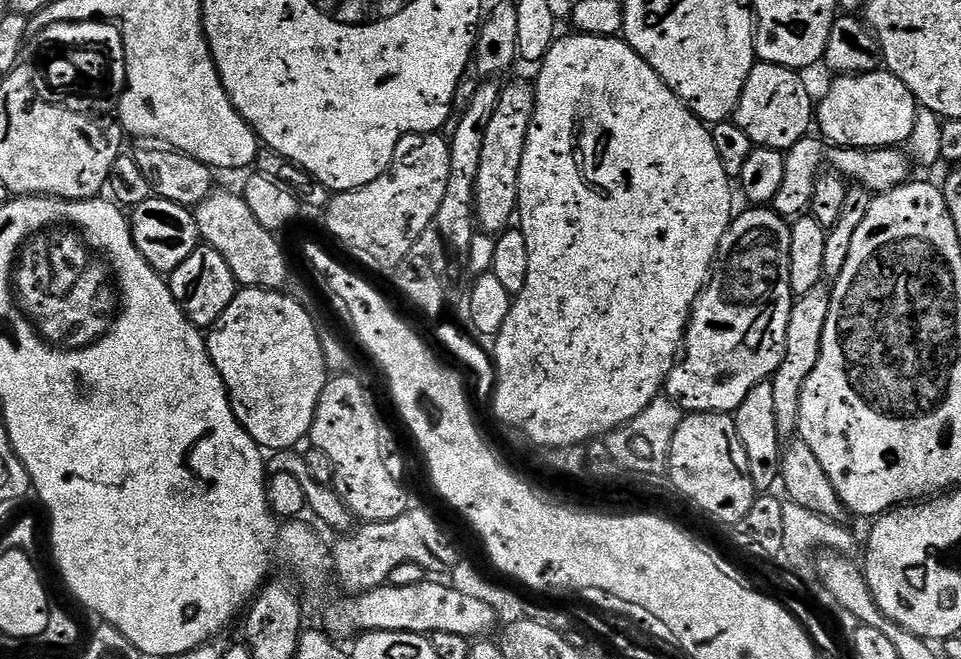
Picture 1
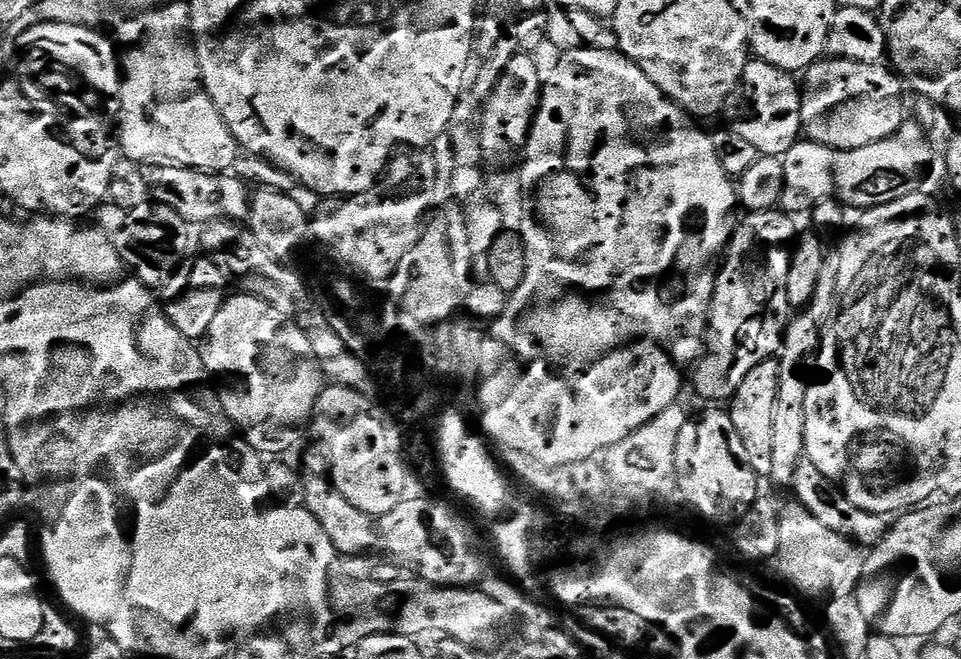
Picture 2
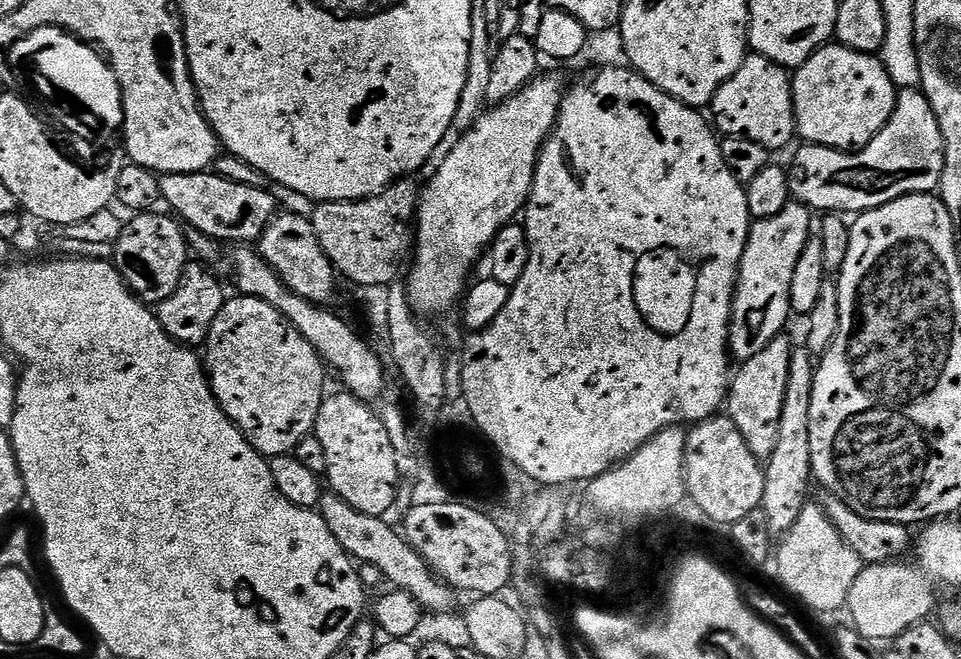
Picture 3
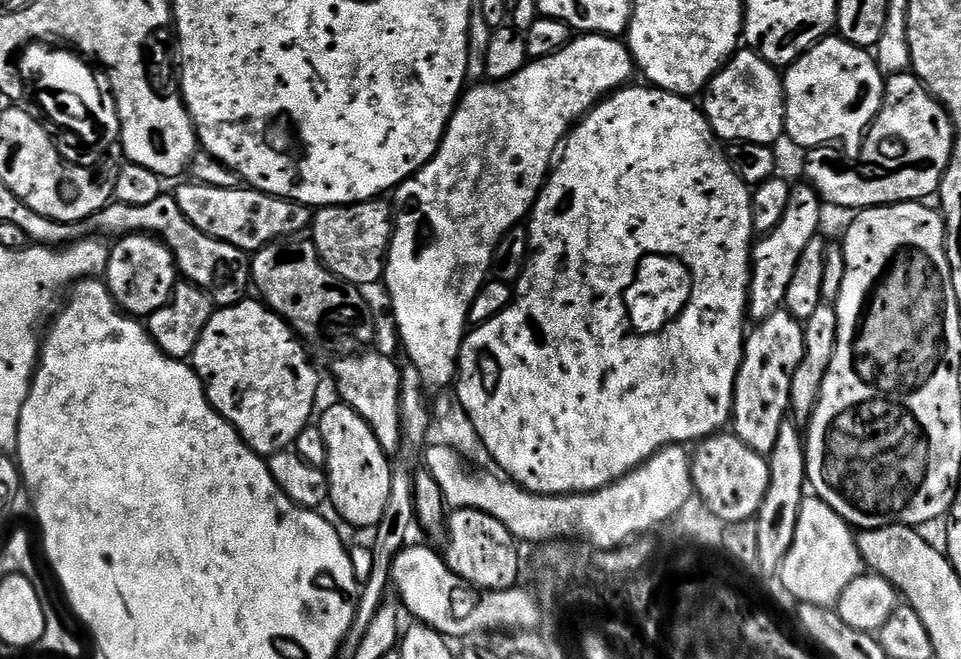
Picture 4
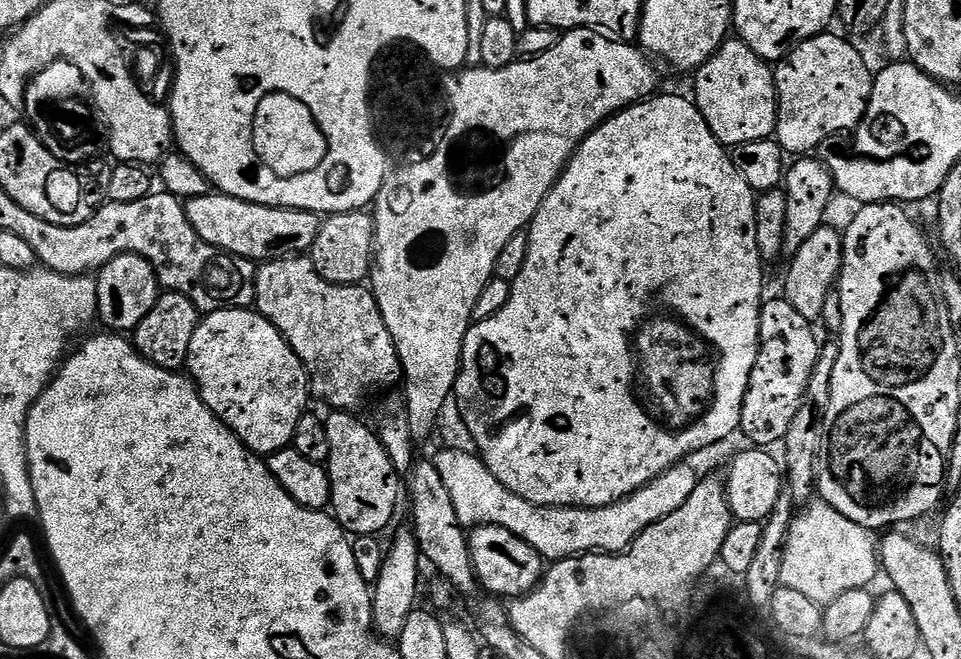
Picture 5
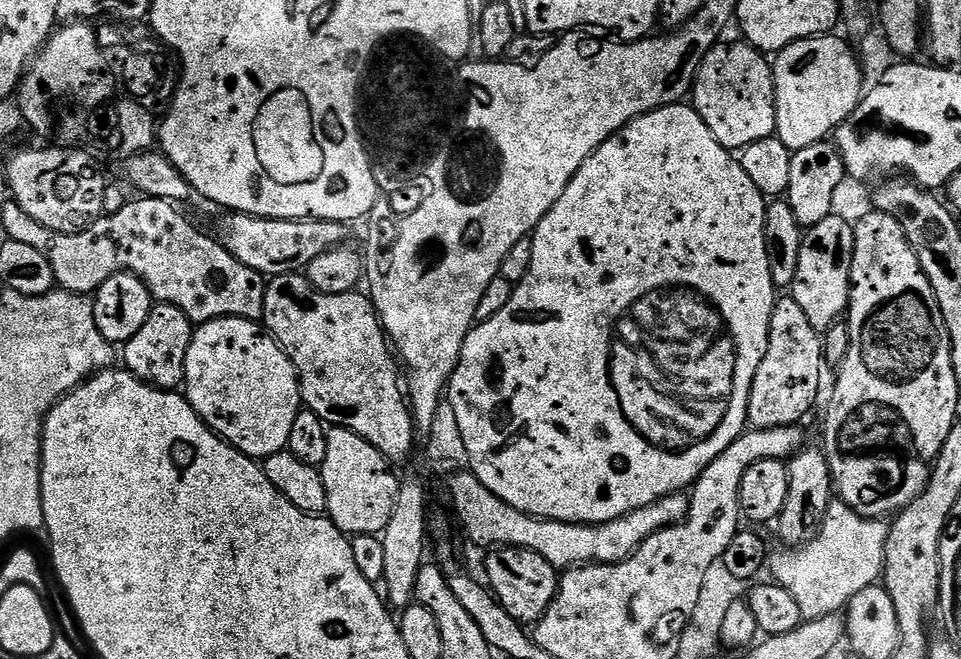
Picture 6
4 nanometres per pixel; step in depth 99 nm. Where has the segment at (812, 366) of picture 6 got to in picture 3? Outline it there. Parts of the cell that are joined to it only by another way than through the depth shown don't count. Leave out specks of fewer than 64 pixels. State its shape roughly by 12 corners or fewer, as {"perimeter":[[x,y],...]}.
{"perimeter":[[781,334],[735,369],[726,415],[766,462],[794,345]]}

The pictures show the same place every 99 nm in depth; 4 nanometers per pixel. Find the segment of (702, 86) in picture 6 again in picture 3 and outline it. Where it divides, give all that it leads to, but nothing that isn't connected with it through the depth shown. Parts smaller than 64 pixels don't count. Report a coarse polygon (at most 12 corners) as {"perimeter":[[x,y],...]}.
{"perimeter":[[759,54],[714,94],[724,136],[797,135],[789,69]]}

